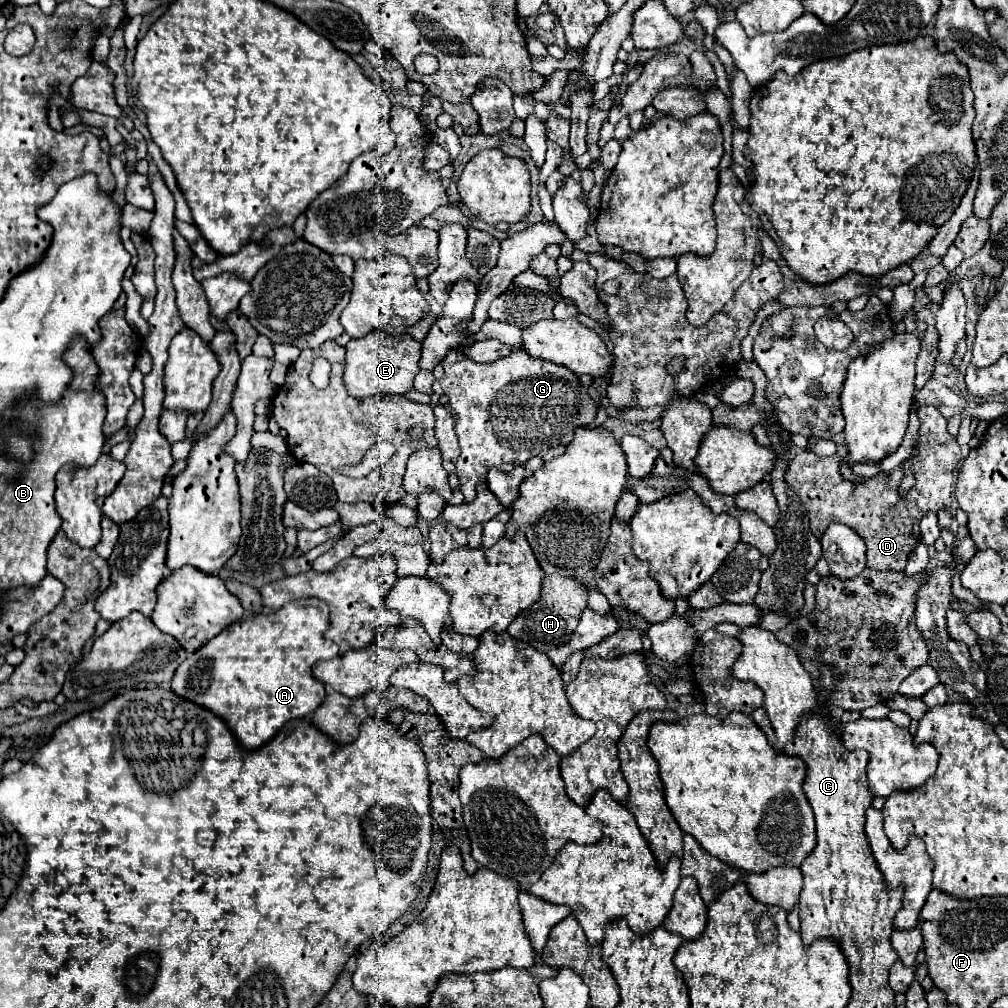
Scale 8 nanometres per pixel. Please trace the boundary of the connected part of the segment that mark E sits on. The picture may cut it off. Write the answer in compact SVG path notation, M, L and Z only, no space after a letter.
M372 330L360 340L350 340L346 344L346 366L344 366L344 386L350 396L370 398L388 394L406 394L412 390L414 376L420 372L420 342L410 334L390 336L382 330Z

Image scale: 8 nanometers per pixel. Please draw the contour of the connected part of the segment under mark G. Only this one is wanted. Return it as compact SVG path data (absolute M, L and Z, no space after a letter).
M522 348L512 352L508 358L500 358L490 364L476 364L470 358L464 358L462 350L450 350L442 360L442 366L444 378L440 380L440 386L458 416L456 434L462 454L456 460L456 476L460 480L458 488L464 494L466 504L476 498L476 484L486 480L490 468L504 468L502 472L510 472L512 468L528 462L532 456L546 454L550 448L558 446L566 434L574 432L576 426L590 424L596 418L596 404L572 370L532 358Z

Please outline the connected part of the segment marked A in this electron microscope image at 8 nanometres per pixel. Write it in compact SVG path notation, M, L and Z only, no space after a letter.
M304 598L278 612L256 614L222 630L212 642L188 654L176 670L170 690L226 722L246 750L270 742L280 726L310 716L326 698L326 688L312 678L312 666L338 656L338 646L324 638L328 604Z

